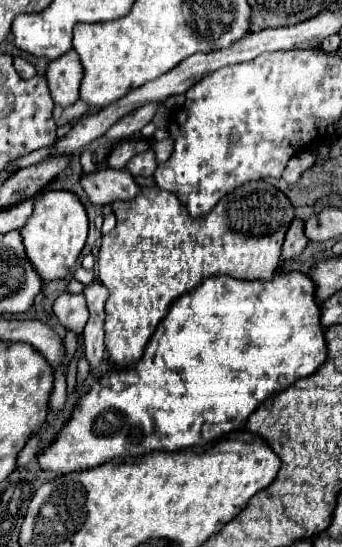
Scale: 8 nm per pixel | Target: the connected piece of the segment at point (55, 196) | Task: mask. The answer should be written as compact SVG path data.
M45 191L35 197L35 209L21 229L25 253L37 275L45 281L63 279L75 265L87 239L87 213L81 201L69 191Z

